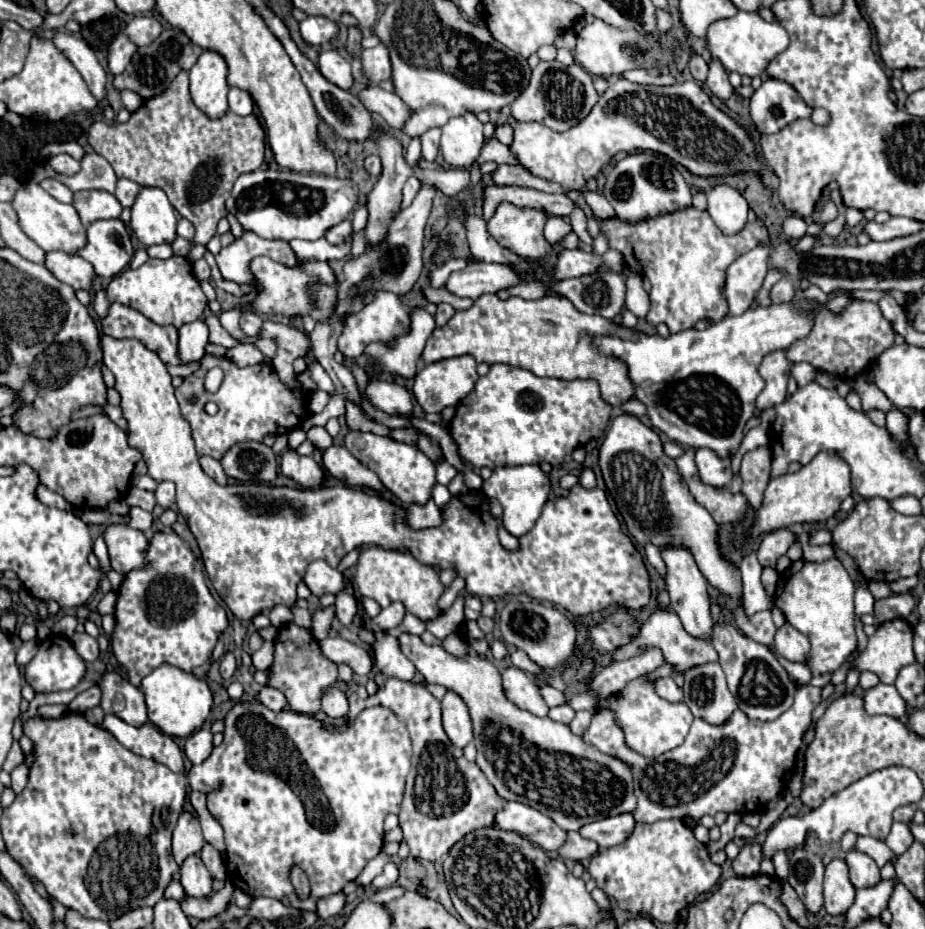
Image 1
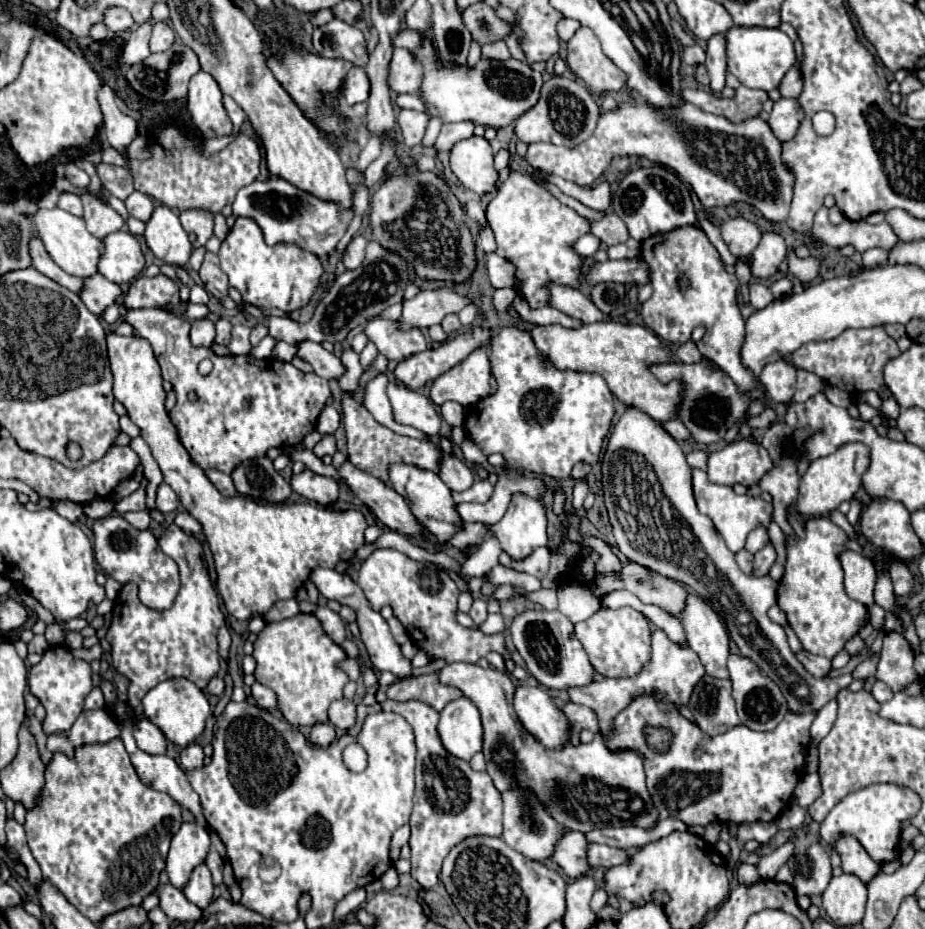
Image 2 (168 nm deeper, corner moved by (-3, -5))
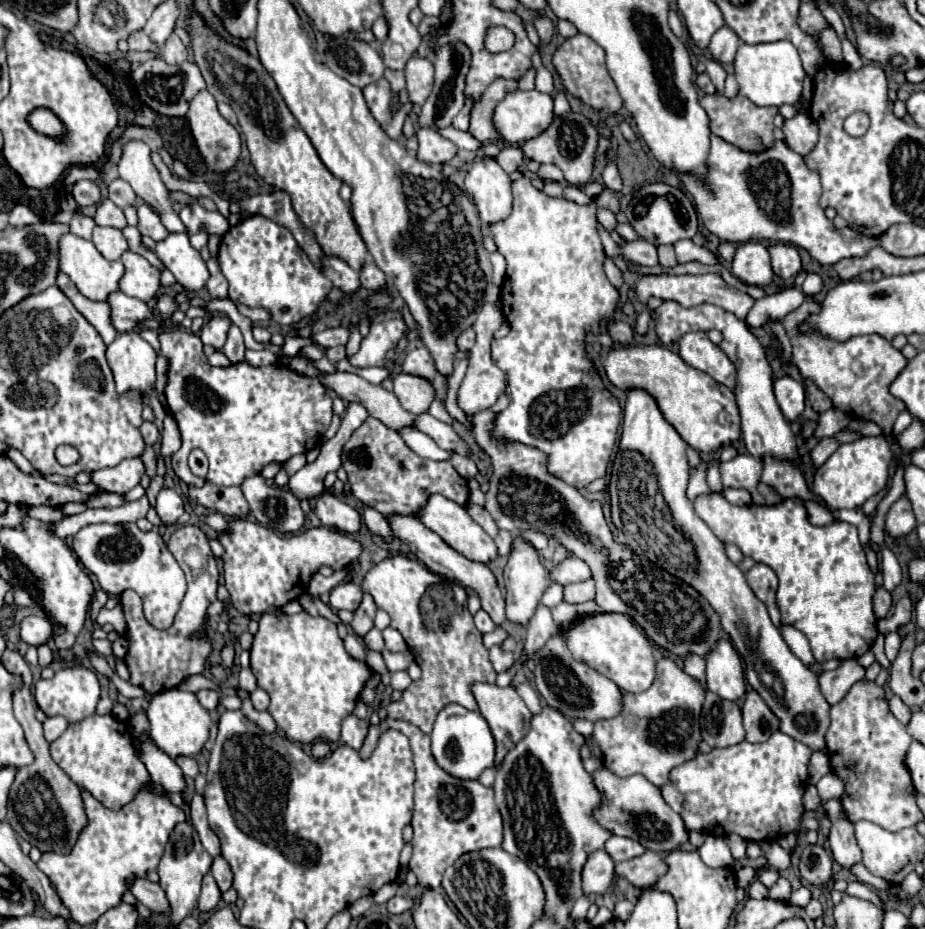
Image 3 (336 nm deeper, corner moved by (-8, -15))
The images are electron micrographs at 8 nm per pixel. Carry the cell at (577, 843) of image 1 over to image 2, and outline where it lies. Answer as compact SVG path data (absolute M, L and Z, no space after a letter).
M589 844L587 846L587 864L591 868L595 868L595 866L611 868L611 866L623 864L625 860L627 860L625 850L609 848L609 846L603 846L603 844Z

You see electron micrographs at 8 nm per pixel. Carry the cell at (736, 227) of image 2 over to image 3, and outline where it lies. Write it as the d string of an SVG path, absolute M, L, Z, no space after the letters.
M760 242L740 244L732 262L732 274L744 284L754 284L760 288L772 284L774 272L768 250Z

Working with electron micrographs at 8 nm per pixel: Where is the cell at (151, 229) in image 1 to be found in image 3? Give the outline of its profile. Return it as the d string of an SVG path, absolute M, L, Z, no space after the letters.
M170 234L156 244L154 252L184 290L198 292L206 286L210 272L200 252L190 246L188 234Z

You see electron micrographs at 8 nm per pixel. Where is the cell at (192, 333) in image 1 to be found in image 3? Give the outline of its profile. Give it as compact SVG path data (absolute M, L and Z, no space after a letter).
M214 316L206 326L202 326L200 340L218 350L218 348L224 346L230 326L232 326L232 322L230 322L228 316Z

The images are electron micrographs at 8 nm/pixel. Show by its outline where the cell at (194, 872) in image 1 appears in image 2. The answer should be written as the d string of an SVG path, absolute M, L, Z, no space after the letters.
M199 864L189 882L183 888L183 894L187 896L187 900L191 900L193 904L197 904L199 908L207 908L213 900L213 882L211 882L211 872L205 864Z

